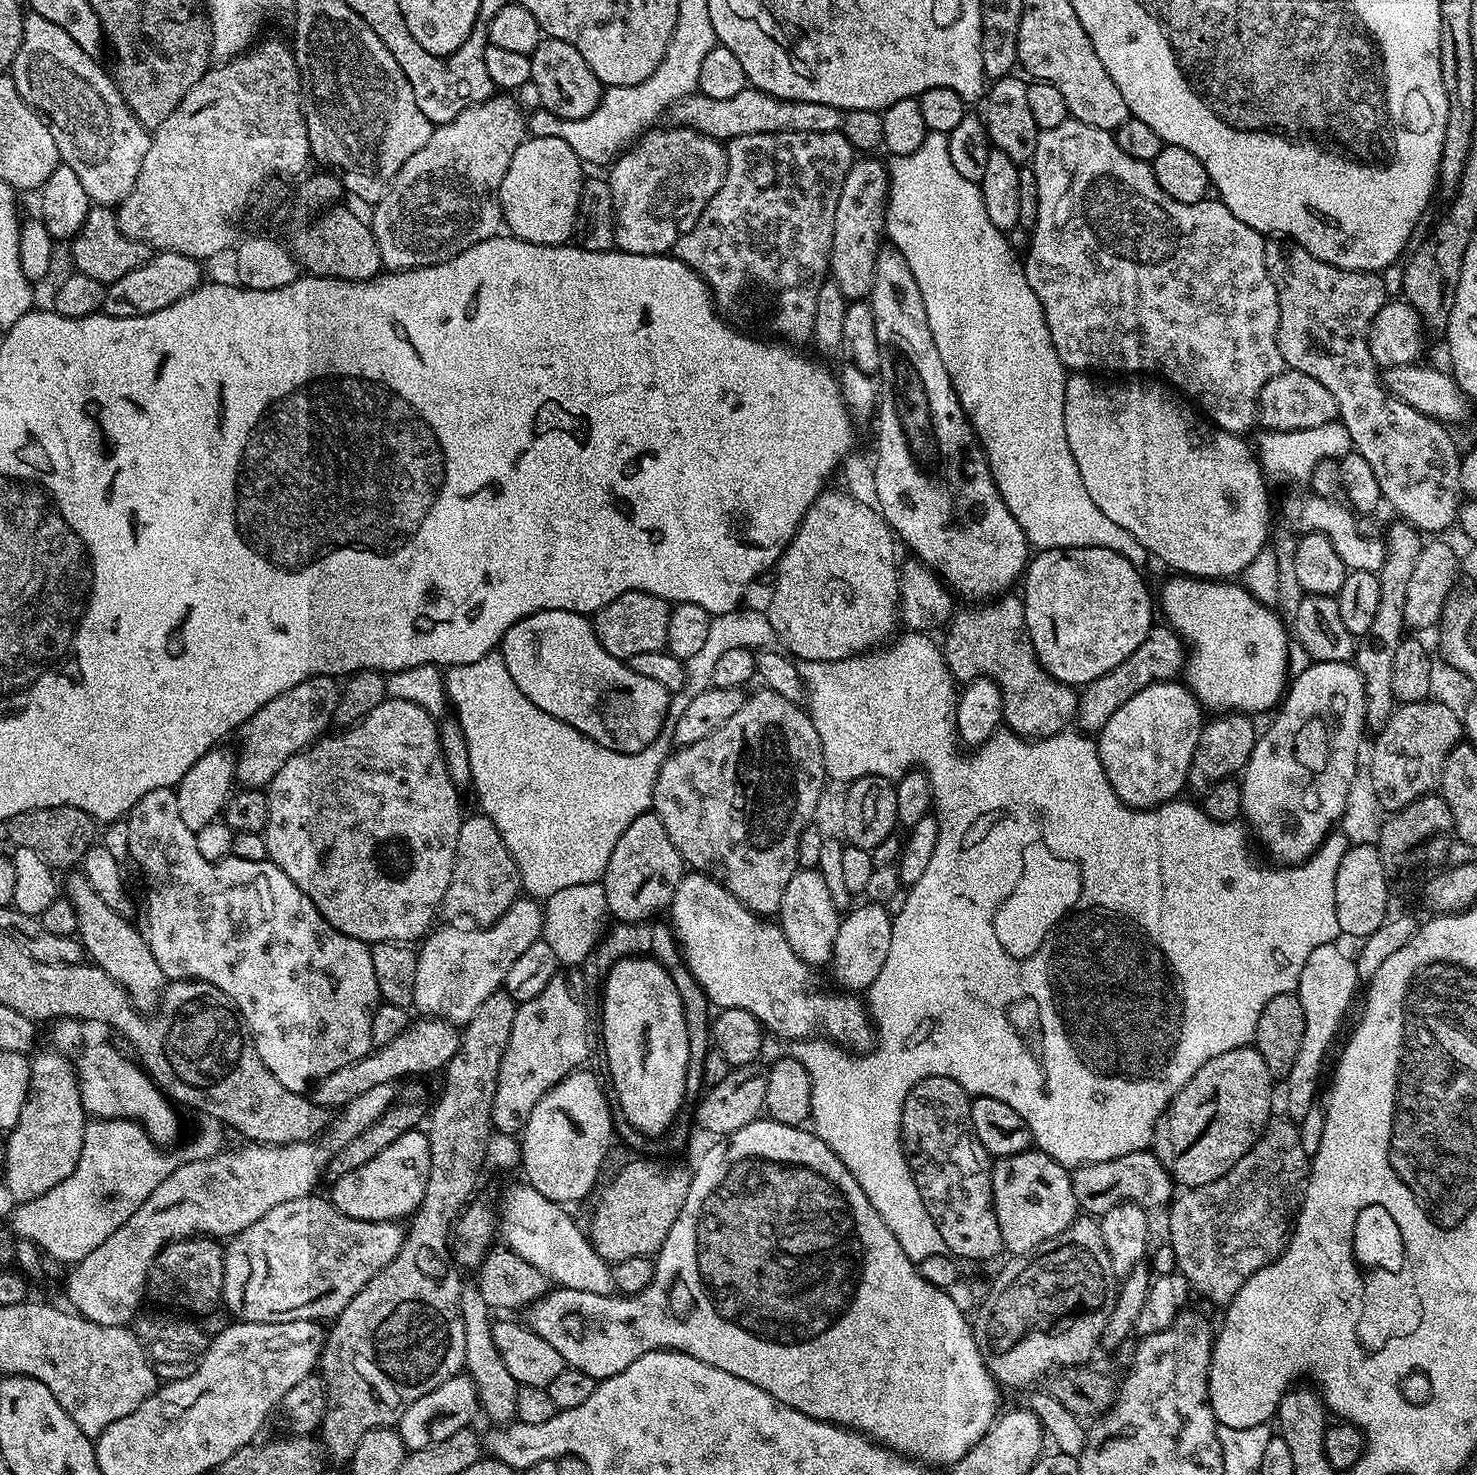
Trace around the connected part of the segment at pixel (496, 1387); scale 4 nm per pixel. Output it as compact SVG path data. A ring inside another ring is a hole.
M465 1283L461 1287L460 1313L464 1315L464 1333L466 1334L464 1368L476 1388L479 1411L483 1415L485 1412L492 1419L493 1425L511 1424L516 1420L518 1390L521 1385L517 1384L515 1378L510 1374L510 1370L506 1370L506 1362L502 1362L502 1354L498 1354L498 1346L494 1346L492 1334L494 1316L475 1283Z

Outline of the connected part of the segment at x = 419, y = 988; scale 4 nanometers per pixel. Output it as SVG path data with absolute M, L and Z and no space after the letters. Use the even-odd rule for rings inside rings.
M521 898L513 902L510 906L510 910L506 910L506 914L502 914L502 918L498 918L493 924L487 926L467 926L468 928L440 928L429 931L427 935L423 937L422 943L419 945L416 952L416 961L418 962L418 974L414 978L414 1008L417 1013L423 1014L428 1018L435 1018L437 1020L446 1020L450 1024L457 1026L463 1026L467 1024L470 1018L474 1018L474 1013L478 1010L478 1006L482 1006L482 1002L486 1002L486 998L490 998L490 994L501 991L504 986L504 979L506 974L510 974L510 966L514 966L515 960L517 960L523 952L530 946L534 946L536 940L541 939L544 930L544 910L541 901L536 898Z

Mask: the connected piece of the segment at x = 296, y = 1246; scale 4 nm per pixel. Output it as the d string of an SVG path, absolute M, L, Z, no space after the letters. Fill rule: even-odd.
M320 1194L294 1198L294 1202L282 1202L282 1206L274 1206L258 1222L246 1226L237 1236L227 1241L224 1251L224 1273L222 1274L222 1286L220 1299L223 1307L228 1307L228 1312L237 1321L249 1324L250 1322L262 1322L263 1324L277 1324L278 1322L298 1322L299 1320L314 1320L317 1322L335 1321L342 1310L351 1300L369 1284L379 1272L388 1265L400 1252L404 1242L405 1229L399 1223L390 1220L359 1220L342 1214L333 1206L331 1199L320 1197Z

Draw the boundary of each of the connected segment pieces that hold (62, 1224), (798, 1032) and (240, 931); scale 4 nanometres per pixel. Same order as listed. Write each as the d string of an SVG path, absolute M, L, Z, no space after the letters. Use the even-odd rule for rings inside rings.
M89 1119L84 1125L82 1154L78 1158L78 1166L74 1166L74 1174L70 1174L70 1178L66 1178L58 1186L46 1190L46 1194L42 1194L33 1200L25 1200L17 1203L15 1205L16 1209L12 1212L12 1228L17 1232L15 1235L19 1239L34 1241L44 1254L53 1255L54 1258L60 1260L62 1263L71 1266L76 1261L86 1258L86 1254L90 1254L90 1250L98 1250L98 1246L102 1246L102 1242L106 1242L106 1238L110 1238L110 1234L114 1234L114 1230L118 1230L118 1226L122 1226L126 1222L126 1218L130 1218L130 1214L134 1214L134 1210L138 1210L138 1206L142 1206L142 1202L146 1202L146 1198L150 1198L150 1194L154 1194L156 1187L176 1169L177 1163L178 1157L172 1153L172 1150L165 1150L161 1145L155 1144L135 1120Z
M689 871L673 891L671 912L670 923L676 930L676 939L680 942L684 960L717 1009L750 1010L750 1014L754 1014L754 1018L758 1018L765 1029L771 1033L777 1032L788 1040L800 1042L823 1034L848 1050L867 1050L873 1047L874 1025L865 1001L856 994L845 994L840 990L824 993L822 989L816 988L812 981L813 969L794 952L790 942L786 942L786 934L779 923L769 922L765 917L751 912L719 882L702 872Z
M159 788L150 790L150 794L142 794L142 798L134 802L126 819L130 826L129 857L131 863L134 862L140 867L140 872L144 875L144 884L148 887L148 925L143 925L142 931L148 939L150 954L154 954L158 966L162 966L162 974L169 981L205 980L206 983L218 986L218 990L226 993L252 1033L258 1058L262 1058L266 1070L270 1070L270 1074L274 1074L274 1078L278 1078L278 1082L282 1082L282 1086L286 1086L286 1090L291 1092L307 1093L313 1082L326 1078L326 1074L334 1074L334 1070L340 1069L341 1066L350 1066L350 1062L361 1060L373 1051L370 1022L378 1007L380 991L378 982L374 982L372 950L365 941L350 938L334 926L330 926L330 922L326 922L318 906L314 906L314 902L310 902L310 898L306 898L306 894L302 894L302 890L298 890L298 886L294 886L294 882L290 882L284 871L271 860L246 862L246 858L233 855L224 860L202 858L202 854L198 854L195 832L190 830L190 826L186 826L186 822L182 822L182 817L178 814L178 802L173 789Z

